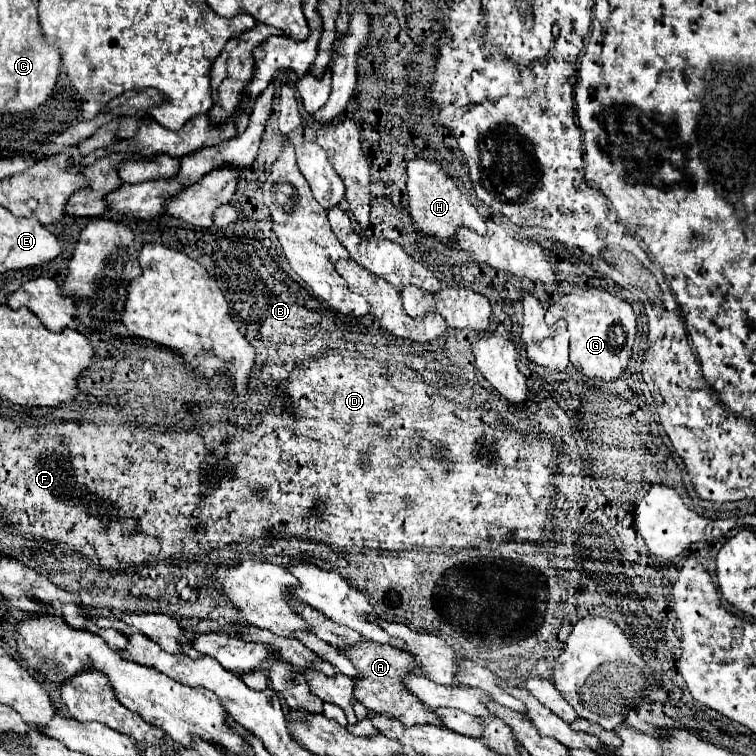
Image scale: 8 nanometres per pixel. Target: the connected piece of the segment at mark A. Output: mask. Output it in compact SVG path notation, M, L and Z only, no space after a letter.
M357 642L351 644L343 650L339 650L341 656L349 658L353 662L353 666L359 670L359 676L355 678L355 698L371 712L375 714L385 714L391 718L401 720L405 726L415 726L415 724L437 724L441 726L441 722L435 718L435 714L417 698L413 698L413 694L409 694L407 690L403 690L401 676L405 674L413 674L413 658L409 658L409 654L405 654L405 650L393 648L393 646L383 646L377 642Z

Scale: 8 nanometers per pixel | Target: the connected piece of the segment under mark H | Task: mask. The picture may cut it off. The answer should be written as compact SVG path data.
M417 158L407 164L407 194L409 194L409 214L415 230L423 236L435 238L439 244L449 244L457 228L471 228L477 234L485 234L485 218L475 210L469 198L457 188L455 180L447 176L447 172L429 160Z

